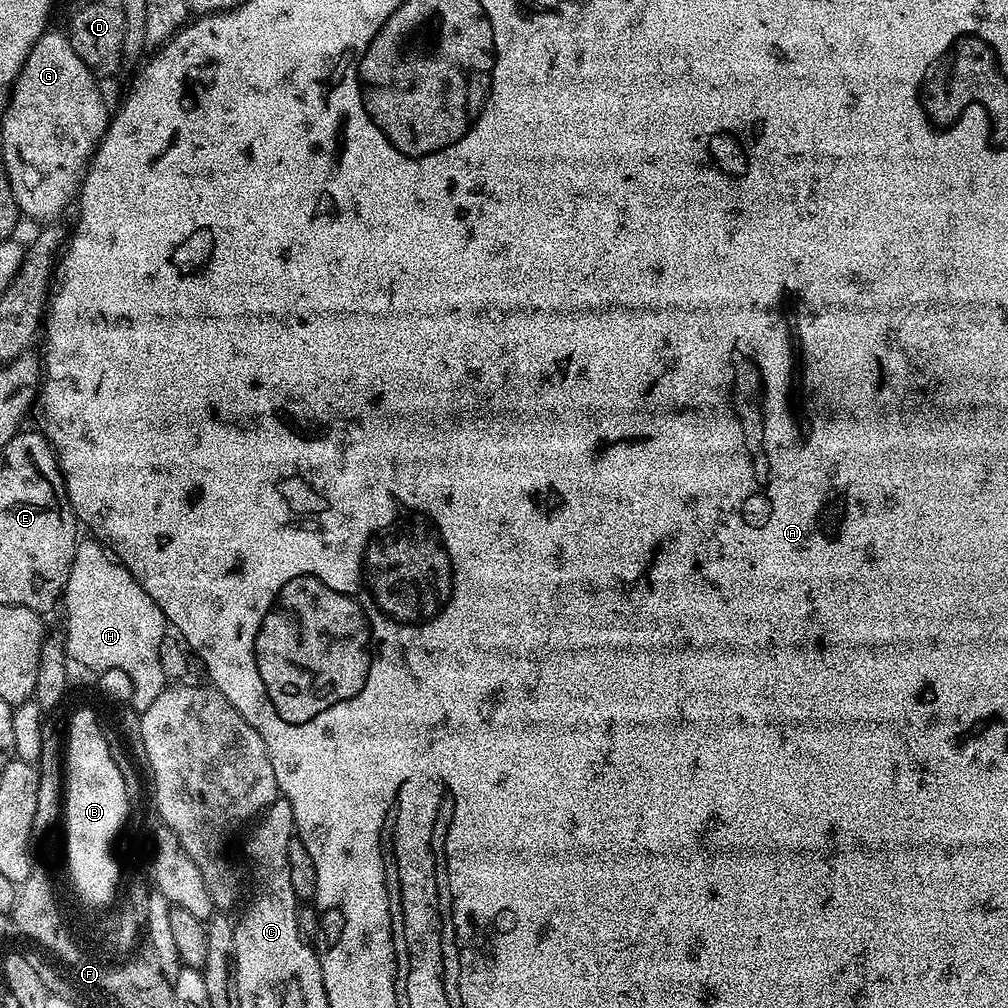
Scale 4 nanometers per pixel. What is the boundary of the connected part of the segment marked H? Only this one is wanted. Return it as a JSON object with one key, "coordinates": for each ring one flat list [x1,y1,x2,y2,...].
{"coordinates":[[81,551,78,558,72,561,72,571,62,597,66,655,98,673,116,669,128,674,136,694,160,692,168,682,159,656,160,646,168,634,168,619,164,617,154,598,146,594,139,580,132,577,132,571,115,558,108,558,104,563,105,553,100,552]]}

